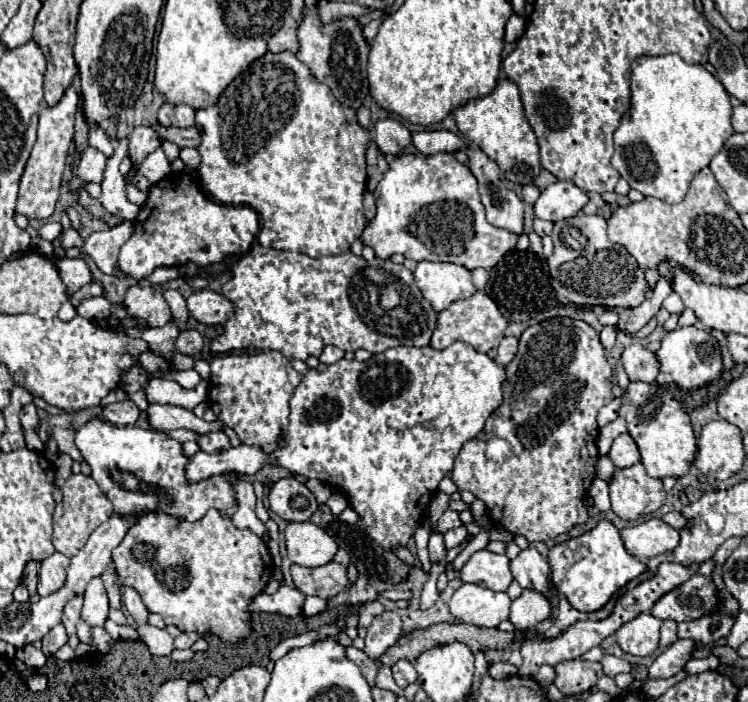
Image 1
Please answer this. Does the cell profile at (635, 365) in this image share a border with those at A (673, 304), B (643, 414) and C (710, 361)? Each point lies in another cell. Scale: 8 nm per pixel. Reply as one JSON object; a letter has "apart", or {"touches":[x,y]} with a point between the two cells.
{"A":"apart","B":{"touches":[642,381]},"C":{"touches":[658,367]}}

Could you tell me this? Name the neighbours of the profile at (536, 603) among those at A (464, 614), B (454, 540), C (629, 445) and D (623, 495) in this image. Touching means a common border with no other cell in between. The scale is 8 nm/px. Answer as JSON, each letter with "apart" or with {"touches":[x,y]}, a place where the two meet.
{"A":{"touches":[509,609]},"B":"apart","C":"apart","D":"apart"}

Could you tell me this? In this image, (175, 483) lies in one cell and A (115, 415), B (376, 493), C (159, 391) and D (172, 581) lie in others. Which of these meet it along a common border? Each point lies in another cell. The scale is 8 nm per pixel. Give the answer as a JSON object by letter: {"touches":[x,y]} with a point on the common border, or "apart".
{"A":{"touches":[115,424]},"B":{"touches":[207,477]},"C":"apart","D":{"touches":[186,520]}}

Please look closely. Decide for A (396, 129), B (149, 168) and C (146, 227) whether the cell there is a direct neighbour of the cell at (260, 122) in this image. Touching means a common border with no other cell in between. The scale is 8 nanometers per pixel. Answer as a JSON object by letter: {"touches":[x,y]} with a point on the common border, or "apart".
{"A":{"touches":[372,135]},"B":"apart","C":{"touches":[231,205]}}

